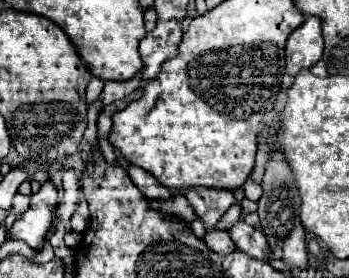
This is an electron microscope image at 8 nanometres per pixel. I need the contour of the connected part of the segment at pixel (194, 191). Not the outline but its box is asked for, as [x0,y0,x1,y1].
[185,188,237,230]

